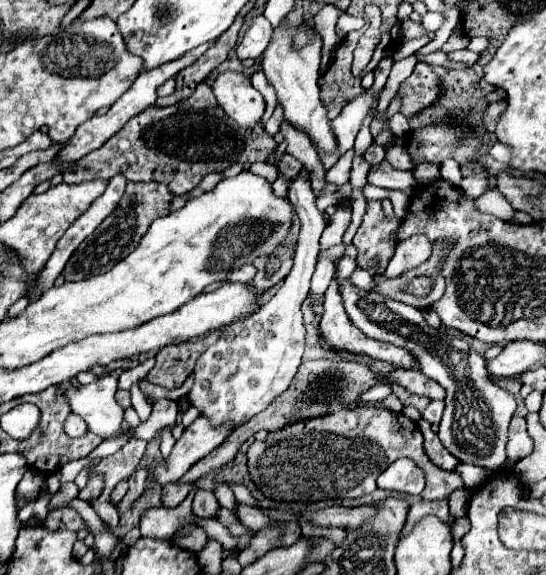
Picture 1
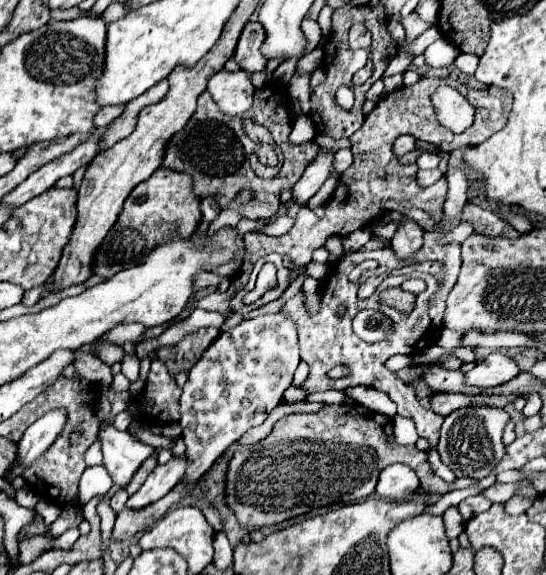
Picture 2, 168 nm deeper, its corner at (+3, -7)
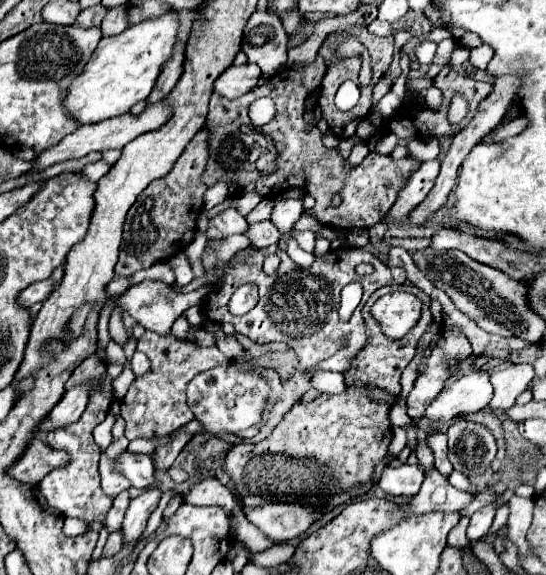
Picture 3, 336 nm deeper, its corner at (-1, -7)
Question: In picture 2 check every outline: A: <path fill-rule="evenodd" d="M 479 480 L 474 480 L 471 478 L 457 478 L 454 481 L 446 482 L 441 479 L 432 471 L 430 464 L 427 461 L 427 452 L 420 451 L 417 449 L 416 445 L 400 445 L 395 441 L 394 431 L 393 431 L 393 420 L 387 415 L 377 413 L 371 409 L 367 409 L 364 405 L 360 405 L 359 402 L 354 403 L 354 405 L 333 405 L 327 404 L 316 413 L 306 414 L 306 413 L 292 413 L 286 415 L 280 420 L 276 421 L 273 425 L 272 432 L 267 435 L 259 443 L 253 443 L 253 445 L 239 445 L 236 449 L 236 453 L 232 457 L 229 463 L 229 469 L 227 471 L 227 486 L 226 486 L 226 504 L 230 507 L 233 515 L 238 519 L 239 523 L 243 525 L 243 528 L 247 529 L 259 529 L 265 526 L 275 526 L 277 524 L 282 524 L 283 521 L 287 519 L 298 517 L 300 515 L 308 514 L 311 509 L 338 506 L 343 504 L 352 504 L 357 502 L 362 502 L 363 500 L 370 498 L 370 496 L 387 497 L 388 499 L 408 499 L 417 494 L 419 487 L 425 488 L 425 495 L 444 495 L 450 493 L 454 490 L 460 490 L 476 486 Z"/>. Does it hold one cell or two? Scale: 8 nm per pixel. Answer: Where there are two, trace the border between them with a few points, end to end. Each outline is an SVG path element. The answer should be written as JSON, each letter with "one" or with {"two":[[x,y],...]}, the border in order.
{"A":{"two":[[421,485],[409,466],[393,463],[379,474],[374,494]]}}

